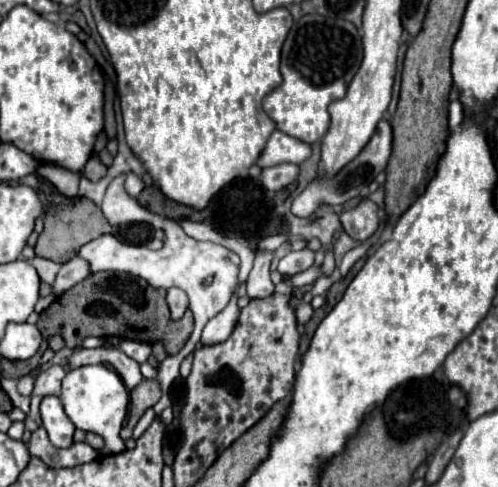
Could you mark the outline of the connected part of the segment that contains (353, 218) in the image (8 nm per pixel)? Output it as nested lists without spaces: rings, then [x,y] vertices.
[[[363,198],[355,208],[341,214],[341,224],[353,240],[367,240],[379,226],[379,208],[373,200]]]

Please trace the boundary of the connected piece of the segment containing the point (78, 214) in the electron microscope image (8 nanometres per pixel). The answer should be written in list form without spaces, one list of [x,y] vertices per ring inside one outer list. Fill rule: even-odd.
[[[55,194],[55,202],[47,208],[45,214],[45,230],[39,234],[35,254],[41,258],[49,258],[53,262],[67,262],[71,260],[79,248],[103,234],[113,232],[113,226],[107,224],[105,216],[97,212],[97,204],[89,198],[67,198],[63,194]]]

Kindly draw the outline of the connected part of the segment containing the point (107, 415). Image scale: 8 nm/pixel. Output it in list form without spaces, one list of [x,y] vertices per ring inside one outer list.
[[[105,364],[73,368],[63,378],[63,388],[61,388],[59,398],[63,402],[65,414],[75,424],[75,428],[103,436],[103,440],[105,440],[105,446],[101,448],[103,454],[117,454],[117,452],[125,450],[125,442],[121,440],[119,430],[125,422],[127,404],[129,404],[129,390],[125,388],[121,376],[115,370],[107,368]]]

